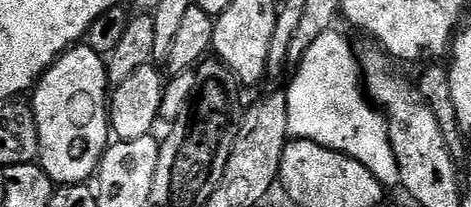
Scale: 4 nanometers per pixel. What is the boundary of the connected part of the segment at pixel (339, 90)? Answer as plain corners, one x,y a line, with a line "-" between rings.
330,30
319,34
311,45
311,50
303,54
300,64
296,65
293,81
285,92
287,98
287,126
290,137
298,140
310,140
319,142
319,146
327,146
336,152
347,154
355,158
355,162
363,162
371,174
380,184
386,186
396,185
399,181
399,166
395,162
395,156
391,150
389,131
385,125
384,115
367,99
367,93
363,87
363,77
358,53
337,33

